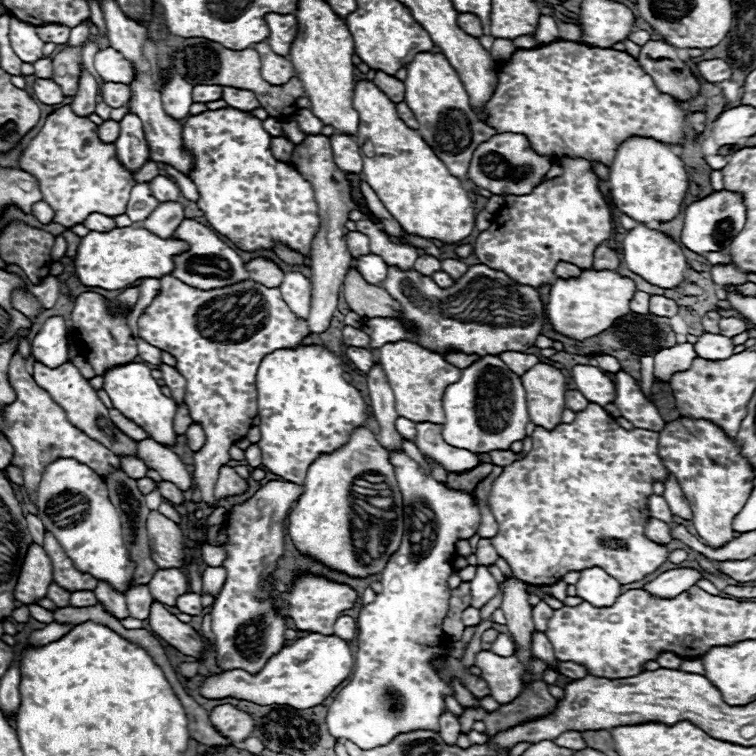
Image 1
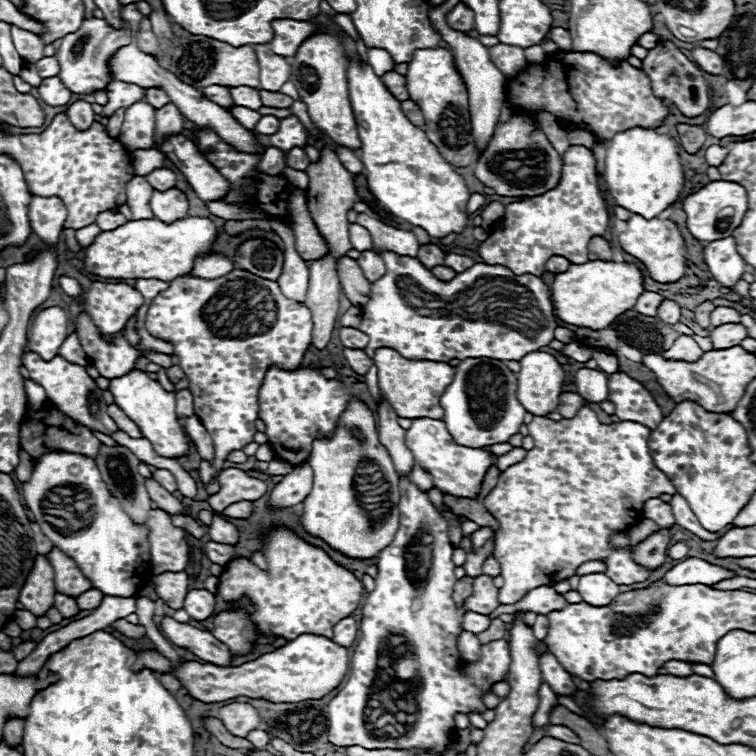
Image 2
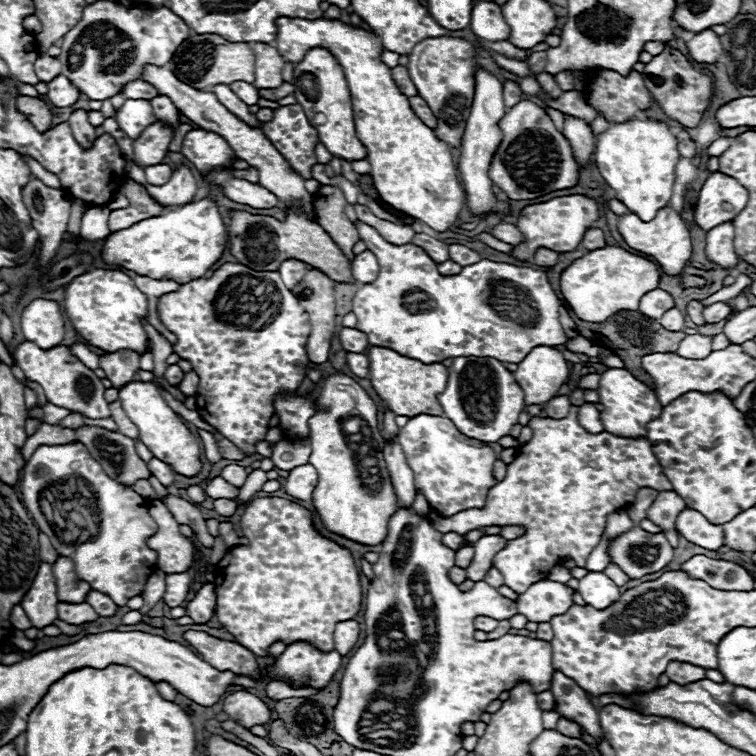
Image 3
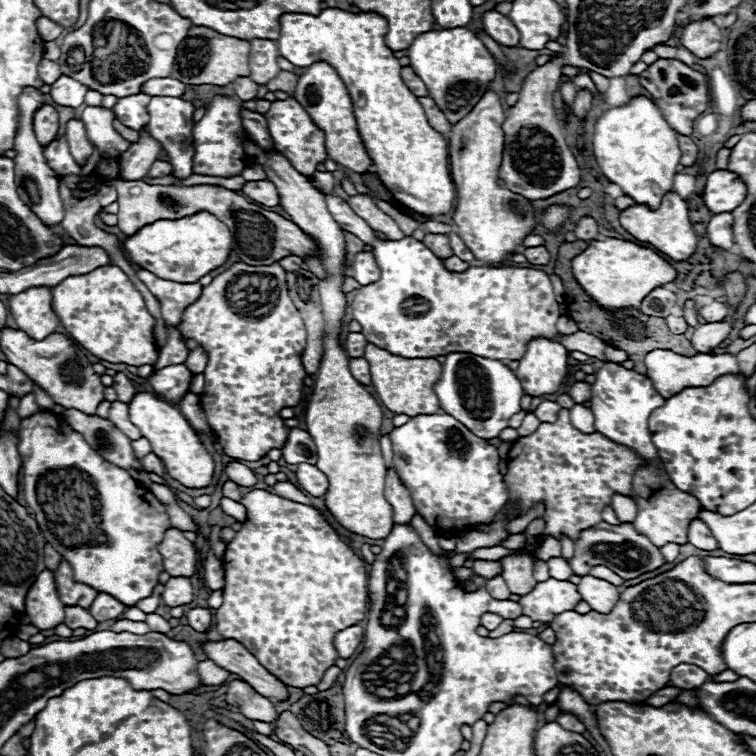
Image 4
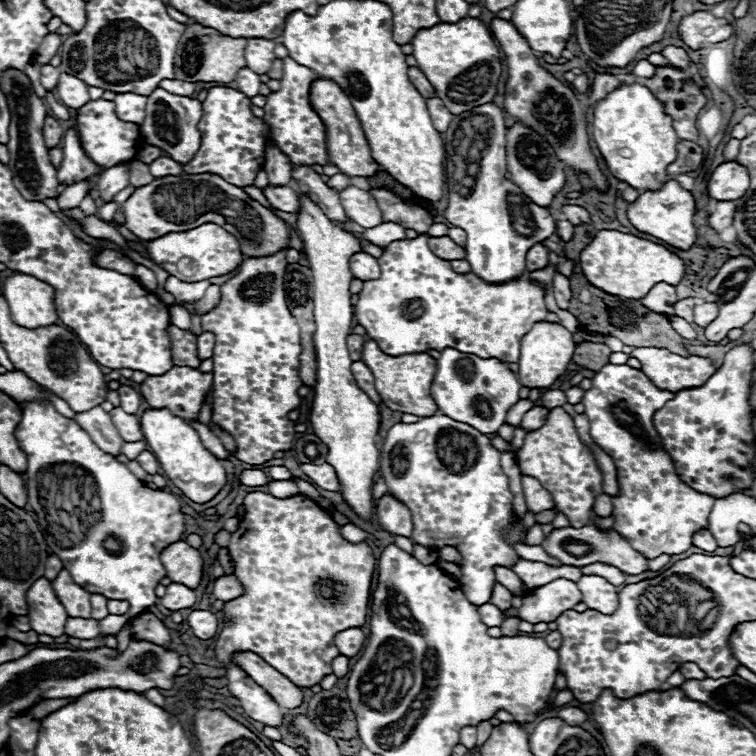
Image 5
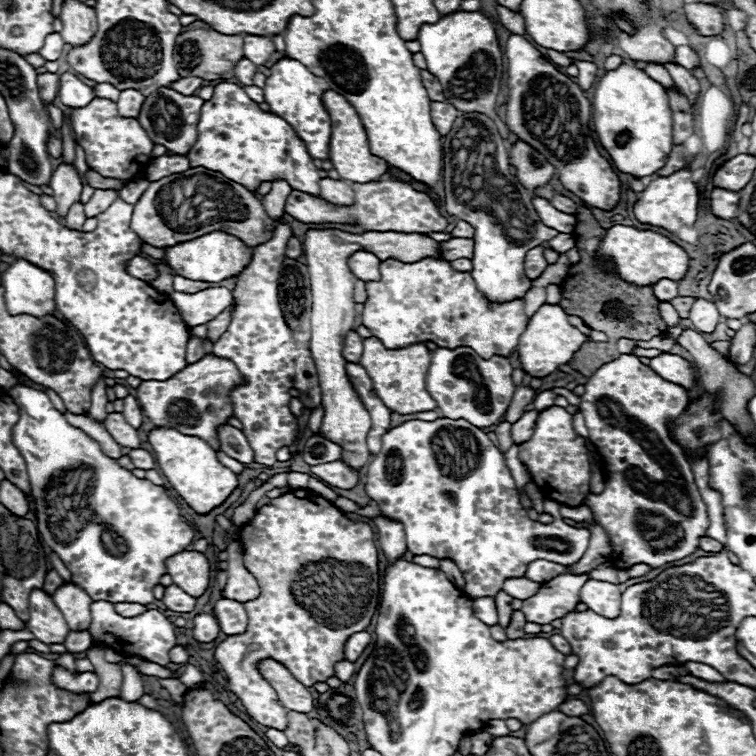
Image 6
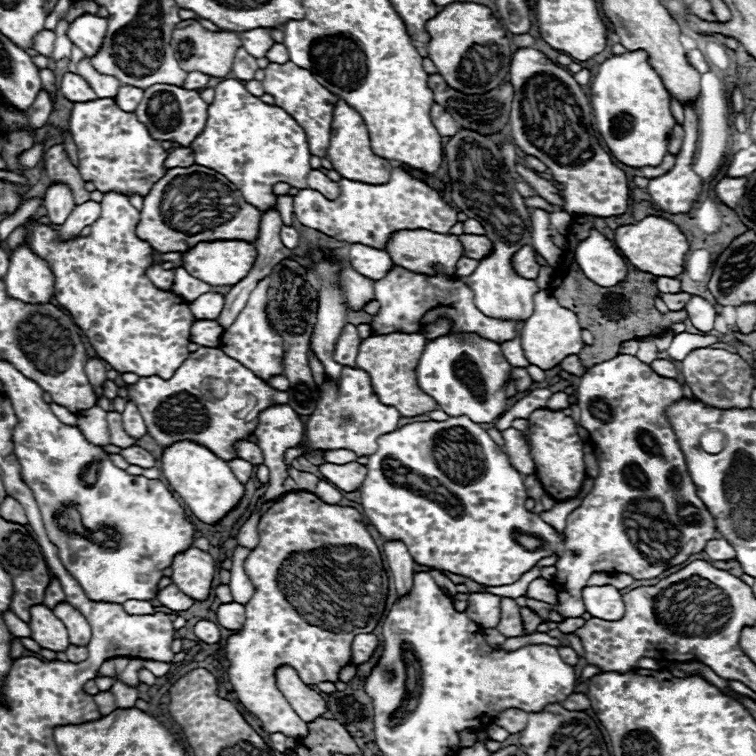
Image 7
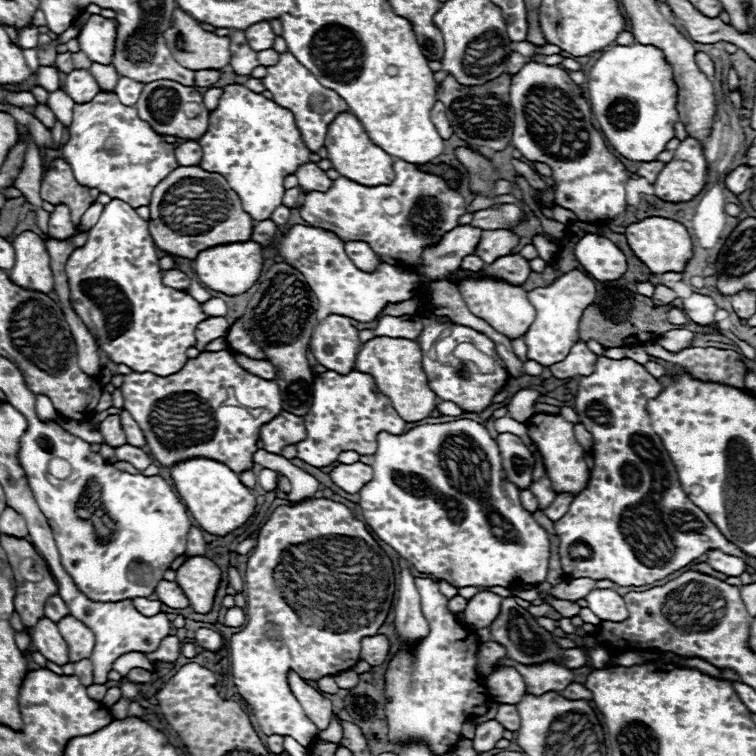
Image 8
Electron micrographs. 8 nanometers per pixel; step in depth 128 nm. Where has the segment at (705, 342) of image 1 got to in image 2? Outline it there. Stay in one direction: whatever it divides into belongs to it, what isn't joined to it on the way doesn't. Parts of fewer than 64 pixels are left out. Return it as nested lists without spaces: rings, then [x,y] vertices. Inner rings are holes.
[[[722,324],[710,332],[710,338],[712,338],[714,350],[732,348],[740,344],[744,338],[748,338],[748,330],[742,324]]]

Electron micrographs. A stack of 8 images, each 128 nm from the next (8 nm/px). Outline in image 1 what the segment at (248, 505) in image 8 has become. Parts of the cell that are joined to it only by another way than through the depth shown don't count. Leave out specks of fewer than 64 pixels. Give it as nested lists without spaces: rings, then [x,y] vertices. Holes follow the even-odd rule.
[[[130,362],[124,366],[116,366],[104,374],[104,390],[110,396],[114,408],[118,408],[124,416],[130,416],[140,428],[144,428],[158,444],[174,446],[178,434],[174,432],[174,414],[176,402],[162,394],[158,382],[150,376],[150,368],[142,362]]]

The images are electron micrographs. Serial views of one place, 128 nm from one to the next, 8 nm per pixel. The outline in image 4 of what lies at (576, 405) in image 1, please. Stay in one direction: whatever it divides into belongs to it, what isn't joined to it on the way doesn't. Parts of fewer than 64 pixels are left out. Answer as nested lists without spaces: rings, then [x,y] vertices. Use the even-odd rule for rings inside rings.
[[[544,400],[536,410],[534,410],[534,416],[540,420],[540,422],[554,422],[558,418],[558,412],[560,412],[560,406],[556,402],[550,402],[550,400]]]

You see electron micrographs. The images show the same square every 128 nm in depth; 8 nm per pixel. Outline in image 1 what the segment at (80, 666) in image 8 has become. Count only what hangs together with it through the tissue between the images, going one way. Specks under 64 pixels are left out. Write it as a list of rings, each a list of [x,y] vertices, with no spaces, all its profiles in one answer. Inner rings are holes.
[[[54,582],[50,584],[48,588],[48,594],[46,594],[58,608],[64,608],[64,606],[70,606],[70,592],[66,592],[64,588],[56,586]]]

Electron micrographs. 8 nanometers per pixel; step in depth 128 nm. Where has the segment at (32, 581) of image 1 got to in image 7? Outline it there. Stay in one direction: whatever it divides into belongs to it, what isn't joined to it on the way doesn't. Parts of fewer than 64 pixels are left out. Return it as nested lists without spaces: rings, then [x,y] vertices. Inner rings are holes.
[[[38,604],[30,610],[30,614],[32,614],[30,620],[32,640],[36,640],[40,648],[48,648],[52,652],[64,652],[70,646],[66,626],[52,614],[50,608]]]

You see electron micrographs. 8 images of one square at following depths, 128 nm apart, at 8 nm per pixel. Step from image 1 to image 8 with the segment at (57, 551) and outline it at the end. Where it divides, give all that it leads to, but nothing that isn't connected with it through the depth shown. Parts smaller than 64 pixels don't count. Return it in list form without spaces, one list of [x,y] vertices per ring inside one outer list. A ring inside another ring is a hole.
[[[66,616],[58,622],[62,636],[66,636],[66,644],[70,644],[70,662],[90,658],[94,648],[94,634],[82,622],[72,616]]]

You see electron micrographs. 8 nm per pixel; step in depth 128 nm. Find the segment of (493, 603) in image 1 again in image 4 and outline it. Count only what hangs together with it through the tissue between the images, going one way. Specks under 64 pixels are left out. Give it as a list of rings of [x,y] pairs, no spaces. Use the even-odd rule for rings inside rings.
[[[562,408],[558,412],[558,420],[548,424],[542,422],[530,436],[518,438],[512,444],[512,450],[508,452],[508,474],[504,476],[504,482],[508,486],[510,498],[518,498],[522,510],[526,512],[534,502],[544,500],[546,504],[546,512],[544,512],[544,520],[546,520],[546,530],[544,534],[552,534],[556,538],[560,538],[560,534],[566,534],[568,538],[578,538],[578,534],[582,530],[588,530],[592,526],[596,526],[598,522],[602,522],[600,512],[604,506],[610,506],[612,494],[624,494],[630,496],[630,484],[632,484],[632,474],[634,470],[640,466],[640,458],[624,448],[614,444],[612,440],[604,438],[602,434],[594,432],[594,434],[582,434],[578,432],[572,424],[570,424],[570,414],[566,408]],[[508,556],[502,558],[502,576],[510,588],[512,594],[524,596],[526,592],[530,592],[536,584],[534,576],[532,576],[532,560],[530,556]],[[594,566],[591,568],[589,574],[597,578],[607,580],[608,582],[612,582],[612,584],[618,584],[618,586],[624,582],[616,572],[612,572],[612,570],[605,566]]]

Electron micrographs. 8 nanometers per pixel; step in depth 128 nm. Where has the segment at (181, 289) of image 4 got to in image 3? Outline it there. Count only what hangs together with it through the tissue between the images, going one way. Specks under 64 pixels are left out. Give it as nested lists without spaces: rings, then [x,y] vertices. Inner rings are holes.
[[[134,274],[134,282],[136,286],[148,296],[148,322],[168,338],[170,344],[176,344],[176,336],[174,332],[166,330],[166,326],[160,322],[158,318],[158,298],[168,294],[168,292],[176,292],[180,288],[178,282],[174,280],[154,280],[154,278],[148,278],[148,276],[140,276],[140,274]]]

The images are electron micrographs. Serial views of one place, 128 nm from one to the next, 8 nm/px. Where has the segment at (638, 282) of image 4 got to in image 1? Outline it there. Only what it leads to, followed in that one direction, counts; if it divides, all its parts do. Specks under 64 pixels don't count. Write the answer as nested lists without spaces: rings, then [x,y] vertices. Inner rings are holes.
[[[582,270],[578,278],[558,278],[548,296],[546,316],[552,328],[564,336],[584,340],[604,332],[616,318],[630,312],[630,296],[634,296],[634,280],[620,276],[614,270]]]

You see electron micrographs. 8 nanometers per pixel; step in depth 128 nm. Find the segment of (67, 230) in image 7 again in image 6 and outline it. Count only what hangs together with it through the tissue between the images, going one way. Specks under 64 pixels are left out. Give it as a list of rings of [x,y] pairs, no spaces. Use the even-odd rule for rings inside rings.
[[[96,190],[94,196],[84,204],[84,214],[86,214],[86,218],[92,218],[92,216],[104,212],[104,210],[112,204],[114,196],[116,196],[114,190]]]

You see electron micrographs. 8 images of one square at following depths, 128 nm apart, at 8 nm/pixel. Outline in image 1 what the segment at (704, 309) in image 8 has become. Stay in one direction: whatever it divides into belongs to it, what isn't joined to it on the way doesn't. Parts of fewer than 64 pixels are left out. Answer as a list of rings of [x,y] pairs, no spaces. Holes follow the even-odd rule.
[[[720,318],[720,322],[718,322],[718,328],[720,328],[720,332],[724,334],[724,336],[736,336],[736,334],[740,334],[740,332],[744,332],[744,330],[748,330],[748,322],[744,320],[744,318]]]

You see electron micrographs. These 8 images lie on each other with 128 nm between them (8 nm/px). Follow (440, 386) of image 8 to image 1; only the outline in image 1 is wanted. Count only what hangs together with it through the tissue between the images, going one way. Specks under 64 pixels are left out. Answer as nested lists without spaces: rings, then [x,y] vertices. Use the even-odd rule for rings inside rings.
[[[482,356],[464,368],[460,380],[446,388],[442,406],[446,412],[442,438],[454,448],[464,448],[474,454],[508,450],[512,442],[522,440],[526,434],[524,426],[528,422],[528,410],[524,386],[520,376],[514,374],[498,356]]]

